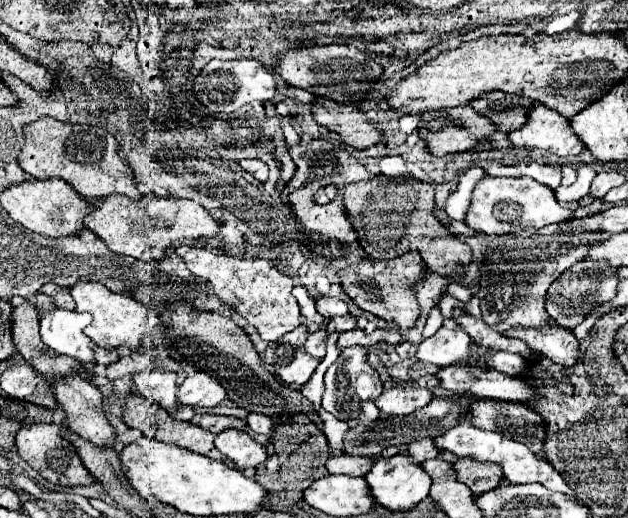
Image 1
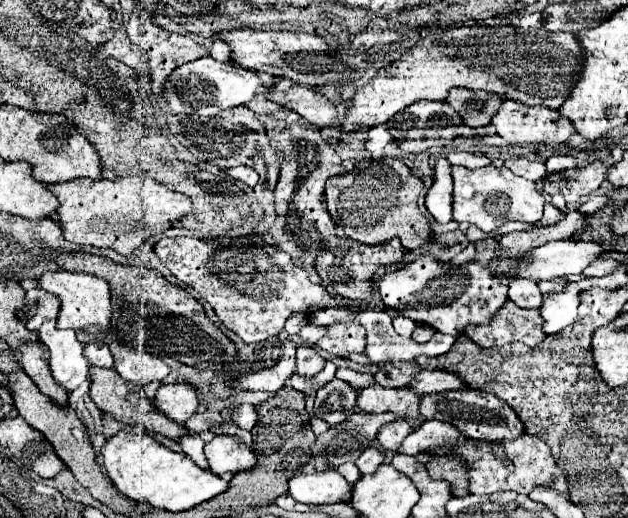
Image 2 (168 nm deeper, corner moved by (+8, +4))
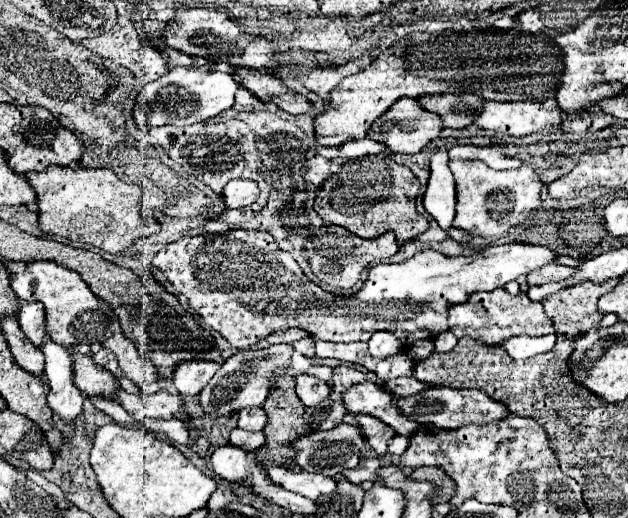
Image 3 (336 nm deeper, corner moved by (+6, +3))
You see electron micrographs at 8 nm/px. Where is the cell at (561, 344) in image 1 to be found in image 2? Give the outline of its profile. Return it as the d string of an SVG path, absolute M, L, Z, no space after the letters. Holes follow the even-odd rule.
M506 301L490 323L470 325L470 327L466 327L464 335L468 335L480 347L502 347L502 345L512 343L512 341L522 341L528 347L536 347L538 343L542 343L546 339L546 335L542 333L542 323L544 323L544 319L542 319L538 309L522 309L516 303Z

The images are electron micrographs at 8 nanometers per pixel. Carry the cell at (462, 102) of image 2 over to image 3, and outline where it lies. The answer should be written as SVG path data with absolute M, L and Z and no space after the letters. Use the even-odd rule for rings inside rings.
M462 92L462 94L444 94L444 96L422 96L420 104L426 110L442 116L444 126L466 128L476 120L476 116L480 116L484 100L476 94Z

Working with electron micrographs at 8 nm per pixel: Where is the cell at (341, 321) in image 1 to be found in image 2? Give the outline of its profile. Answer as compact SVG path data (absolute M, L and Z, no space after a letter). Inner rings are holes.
M308 323L298 335L300 335L300 339L304 341L304 345L310 345L310 347L312 347L316 345L318 339L320 339L324 333L326 333L326 327L318 327L318 325Z

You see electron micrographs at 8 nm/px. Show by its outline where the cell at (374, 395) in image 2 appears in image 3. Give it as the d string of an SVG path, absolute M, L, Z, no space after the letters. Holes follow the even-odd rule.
M362 382L352 386L350 390L346 390L342 394L346 408L352 414L370 414L376 416L378 420L386 422L388 426L392 426L396 430L396 434L410 438L420 424L410 420L408 416L402 414L402 410L398 408L398 398L394 394L390 394L388 390L384 390L382 386L376 386L372 382Z

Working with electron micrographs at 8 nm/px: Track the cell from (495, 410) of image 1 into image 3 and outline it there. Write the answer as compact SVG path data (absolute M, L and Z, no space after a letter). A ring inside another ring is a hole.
M432 386L426 392L402 398L400 408L410 420L416 420L420 424L432 424L444 430L456 430L468 424L478 424L478 426L498 424L510 416L508 408L502 402L492 400L482 390L452 390L452 388L440 388L440 386Z

